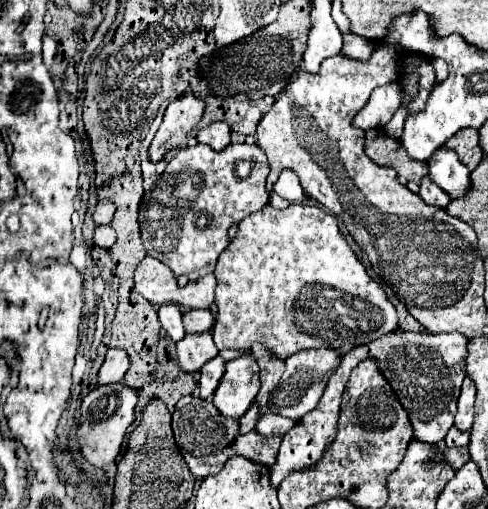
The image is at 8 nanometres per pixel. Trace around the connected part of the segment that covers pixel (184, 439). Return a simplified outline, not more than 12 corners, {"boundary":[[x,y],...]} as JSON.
{"boundary":[[183,396],[177,446],[199,478],[231,456],[273,466],[281,436],[241,434],[211,400]]}

